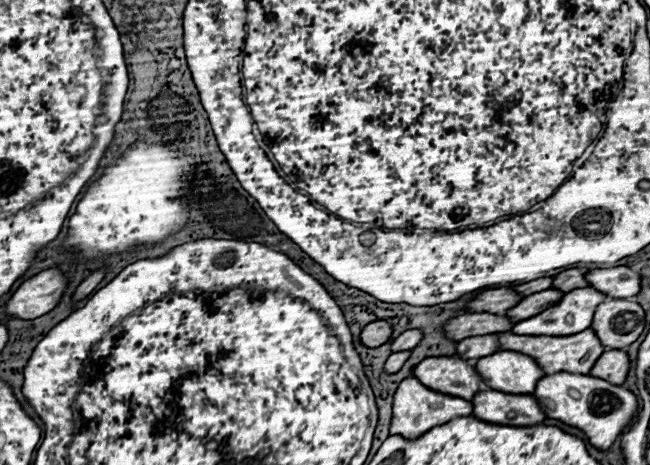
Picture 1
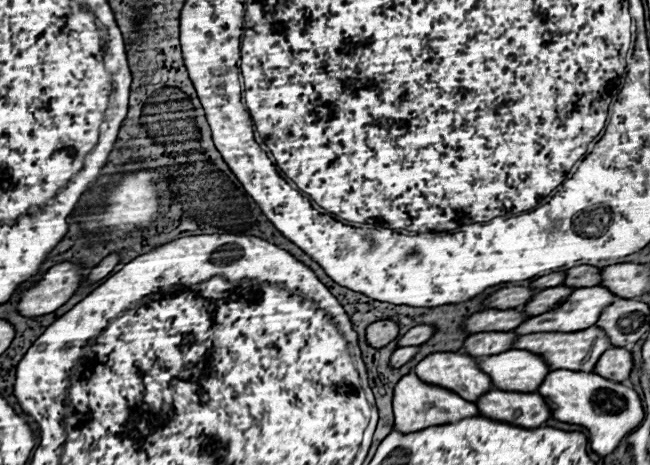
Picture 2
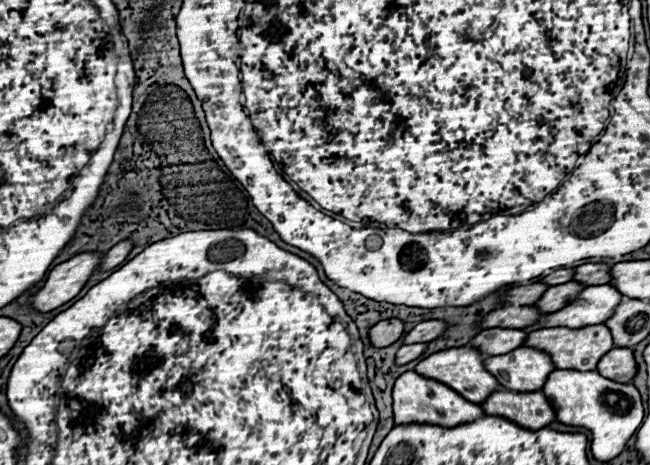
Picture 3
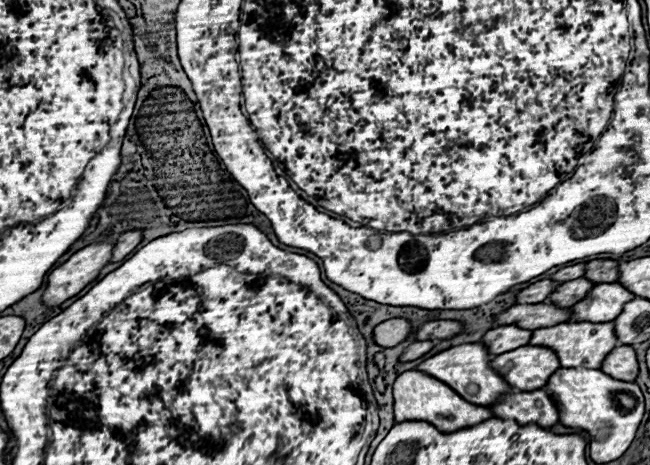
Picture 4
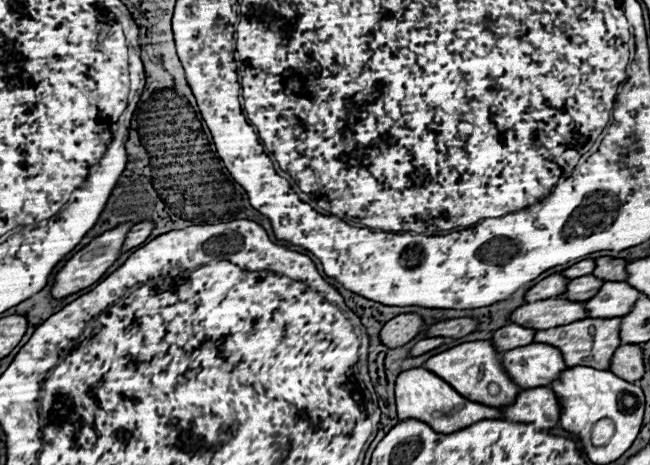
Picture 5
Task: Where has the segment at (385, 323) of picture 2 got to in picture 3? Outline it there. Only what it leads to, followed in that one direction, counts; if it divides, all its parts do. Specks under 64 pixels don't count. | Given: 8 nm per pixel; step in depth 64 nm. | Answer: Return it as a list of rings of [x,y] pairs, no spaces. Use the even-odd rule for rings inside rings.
[[[398,318],[380,320],[378,324],[374,324],[370,328],[370,342],[376,348],[386,348],[386,346],[394,344],[402,334],[404,334],[404,322],[402,320],[398,320]]]

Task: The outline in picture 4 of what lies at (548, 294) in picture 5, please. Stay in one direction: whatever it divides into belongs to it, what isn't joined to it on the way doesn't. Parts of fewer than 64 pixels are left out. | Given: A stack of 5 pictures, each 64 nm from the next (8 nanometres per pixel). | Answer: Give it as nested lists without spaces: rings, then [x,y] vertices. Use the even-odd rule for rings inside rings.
[[[540,280],[516,294],[516,304],[538,304],[548,298],[548,294],[556,288],[556,282],[552,280]]]

